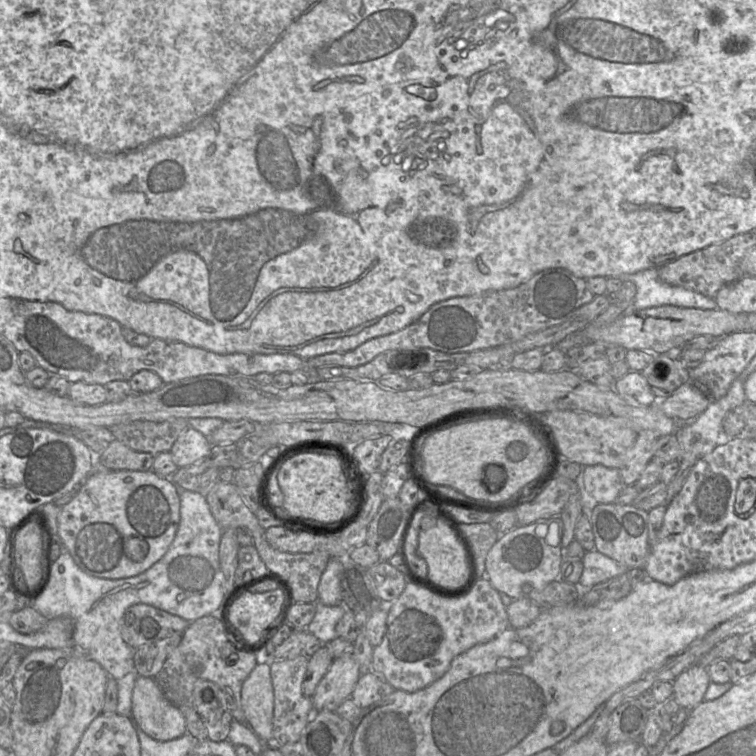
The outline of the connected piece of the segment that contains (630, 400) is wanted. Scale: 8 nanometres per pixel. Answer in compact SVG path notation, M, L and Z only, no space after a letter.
M629 371L615 380L613 388L631 406L649 407L657 404L657 398L641 372Z

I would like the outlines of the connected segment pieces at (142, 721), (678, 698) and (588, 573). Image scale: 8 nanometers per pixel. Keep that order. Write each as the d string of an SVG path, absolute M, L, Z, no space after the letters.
M138 676L132 692L132 720L151 738L158 741L174 740L187 733L186 719L163 694L152 677Z
M695 664L683 671L672 683L672 698L681 708L691 711L704 701L711 680L707 668Z
M597 550L586 551L581 560L583 571L578 581L580 588L590 588L615 576L619 576L627 569L630 569Z

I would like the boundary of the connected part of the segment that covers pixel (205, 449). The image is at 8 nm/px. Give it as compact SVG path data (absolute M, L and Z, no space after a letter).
M188 427L179 435L169 452L173 462L180 468L207 457L212 445L208 437L196 429Z

